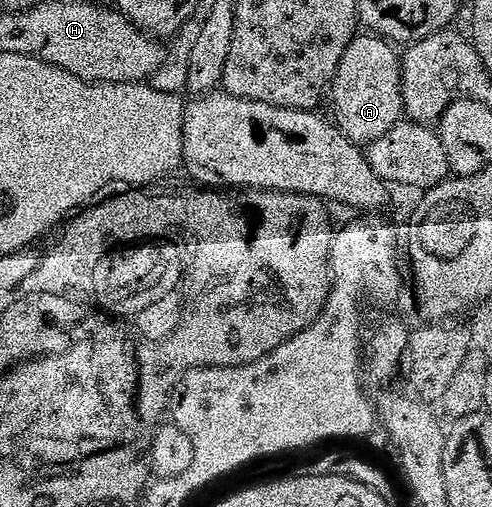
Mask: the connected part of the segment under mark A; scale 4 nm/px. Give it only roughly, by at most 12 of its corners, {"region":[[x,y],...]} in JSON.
{"region":[[353,39],[330,88],[334,122],[371,145],[405,118],[402,59]]}

